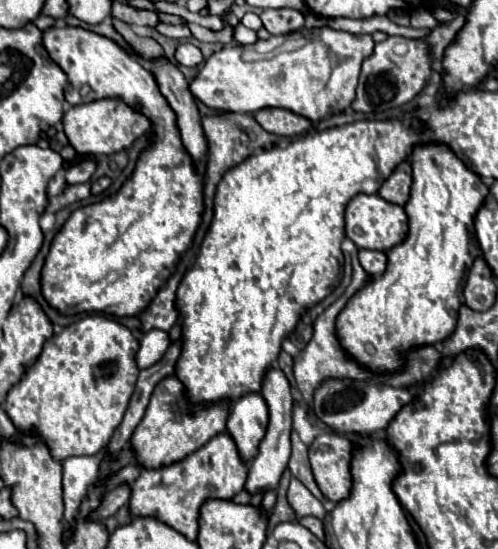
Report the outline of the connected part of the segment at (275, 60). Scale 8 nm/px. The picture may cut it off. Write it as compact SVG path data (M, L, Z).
M305 27L287 35L277 35L269 39L259 39L251 45L235 45L223 47L213 53L199 75L193 79L191 93L203 101L207 107L215 111L237 111L237 113L255 113L263 107L281 107L289 109L313 123L329 119L331 115L347 109L353 103L359 71L365 61L373 53L375 41L371 35L353 35L347 31L337 31L331 27L319 27L307 31Z

